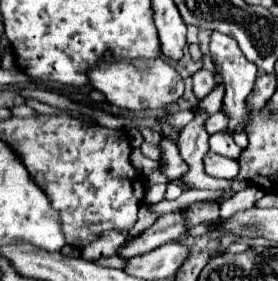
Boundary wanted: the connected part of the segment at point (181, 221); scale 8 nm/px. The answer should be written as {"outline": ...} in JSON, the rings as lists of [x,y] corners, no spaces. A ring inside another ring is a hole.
{"outline":[[[169,212],[163,214],[147,232],[143,232],[139,238],[125,242],[123,246],[119,246],[117,254],[123,258],[131,258],[137,254],[147,254],[151,250],[155,250],[157,246],[163,246],[167,242],[173,242],[181,236],[185,236],[189,230],[187,218],[183,212]]]}

